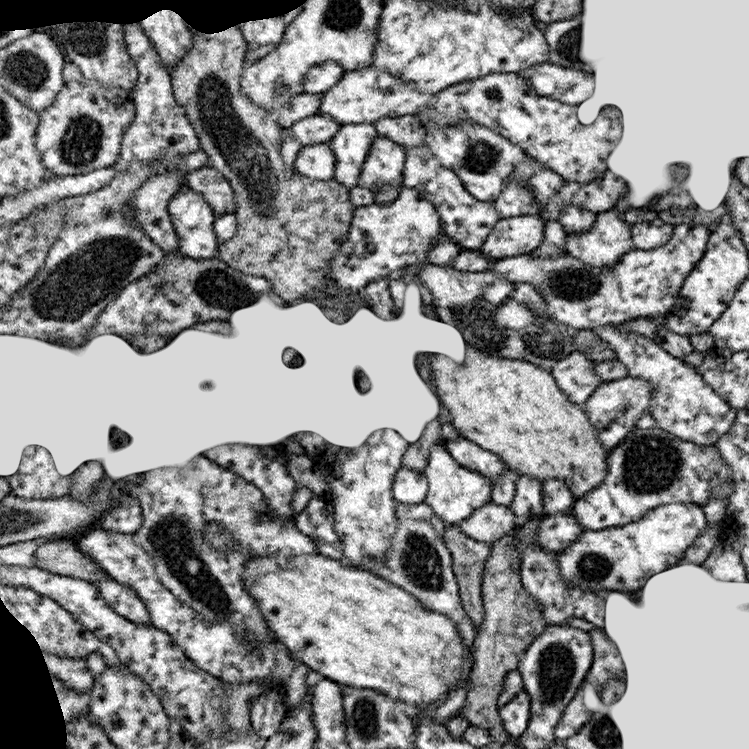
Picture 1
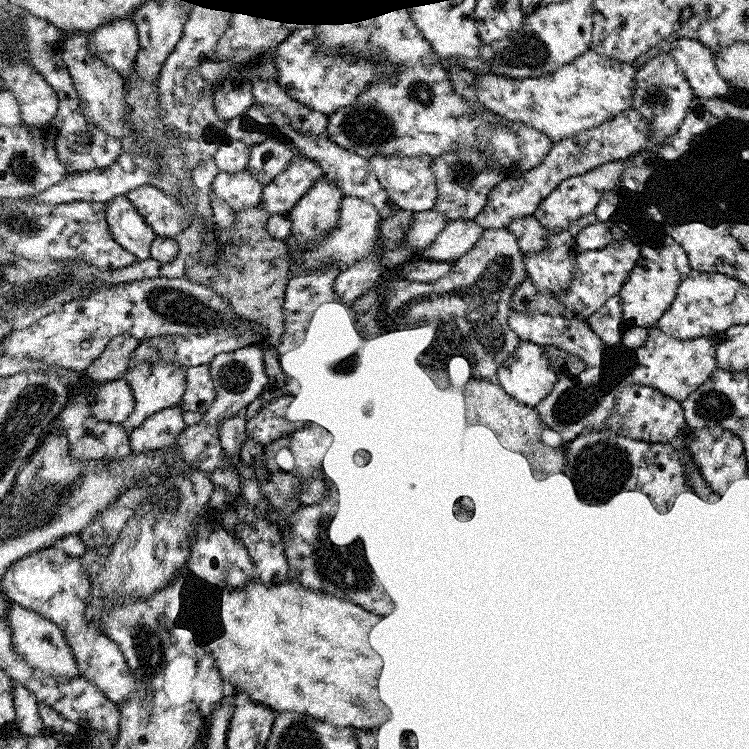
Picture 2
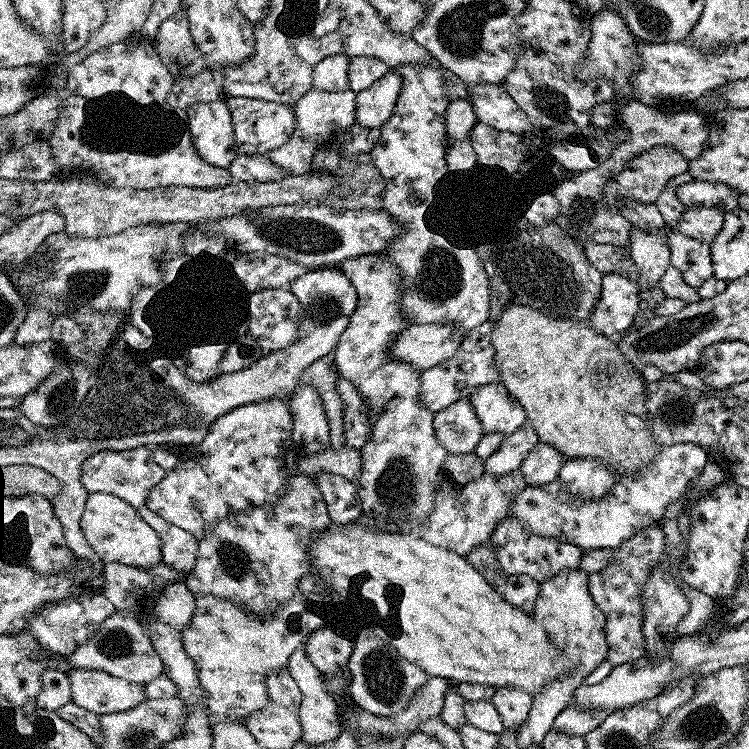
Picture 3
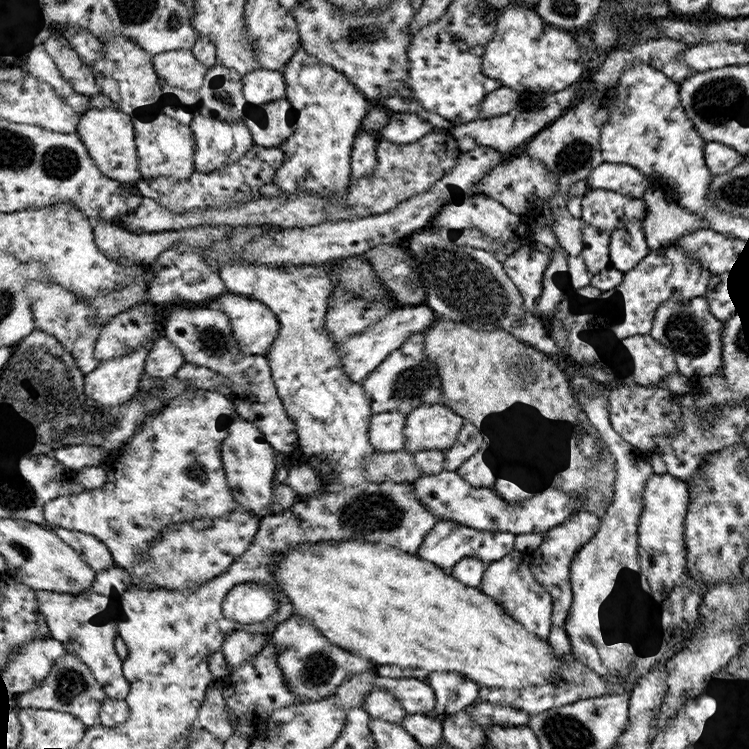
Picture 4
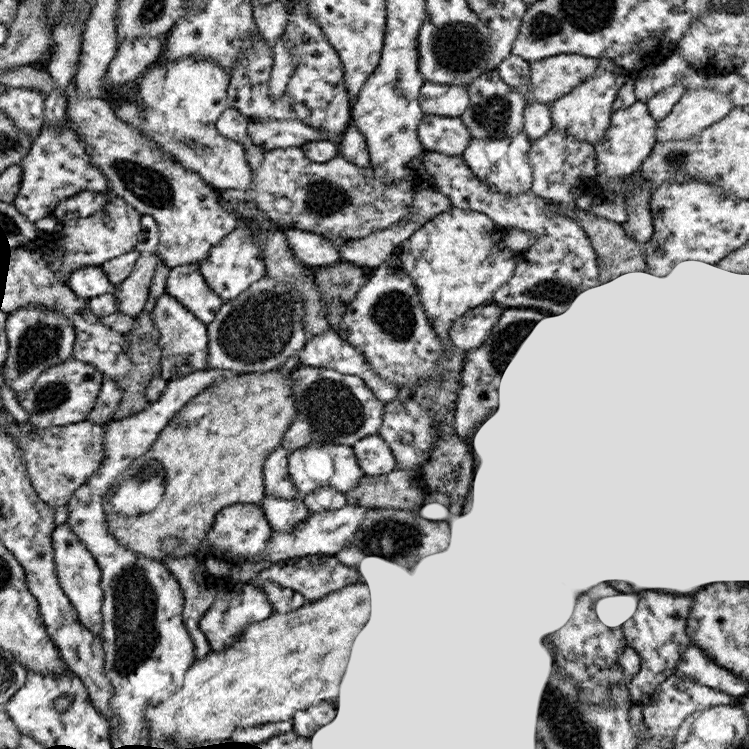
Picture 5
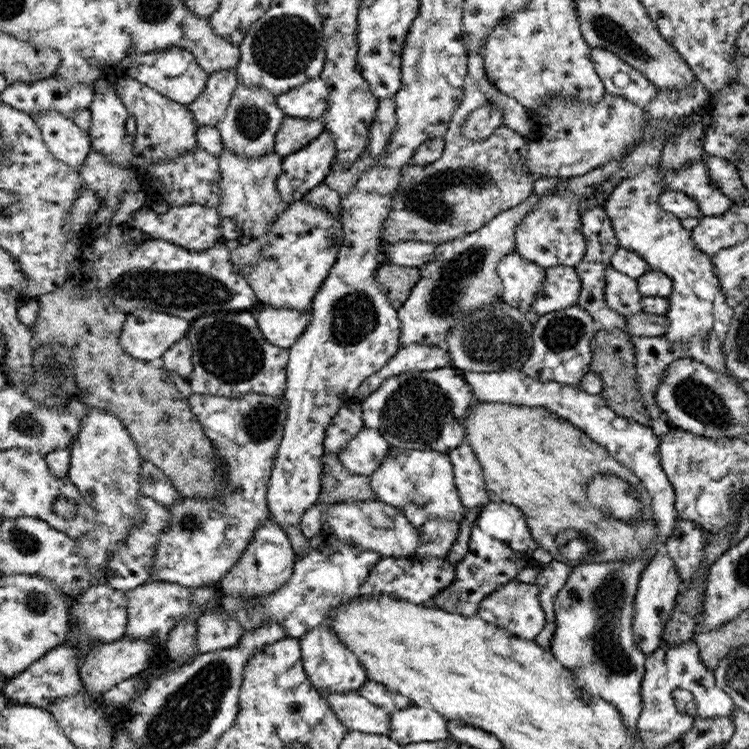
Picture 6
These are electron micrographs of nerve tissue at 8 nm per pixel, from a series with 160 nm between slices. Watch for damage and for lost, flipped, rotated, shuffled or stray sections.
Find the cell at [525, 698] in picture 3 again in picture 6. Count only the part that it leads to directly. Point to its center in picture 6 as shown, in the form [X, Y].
[412, 725]

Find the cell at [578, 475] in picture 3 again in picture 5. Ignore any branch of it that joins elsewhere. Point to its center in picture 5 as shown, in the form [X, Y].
[238, 530]

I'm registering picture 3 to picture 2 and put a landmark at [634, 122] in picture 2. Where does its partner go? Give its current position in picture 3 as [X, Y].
[747, 85]

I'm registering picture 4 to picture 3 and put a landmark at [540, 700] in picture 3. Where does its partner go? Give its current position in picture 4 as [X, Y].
[487, 677]

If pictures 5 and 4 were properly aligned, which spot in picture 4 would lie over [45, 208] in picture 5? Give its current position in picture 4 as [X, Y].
[665, 179]

